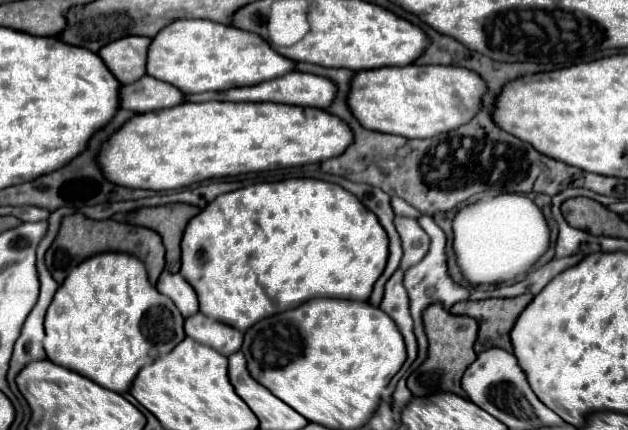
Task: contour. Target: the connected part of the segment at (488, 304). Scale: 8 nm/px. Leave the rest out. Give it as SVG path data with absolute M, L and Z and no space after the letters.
M524 293L514 299L484 299L484 301L460 301L450 311L454 315L474 317L480 325L476 339L476 353L482 353L490 347L500 347L512 351L510 329L514 327L520 311L532 301L534 295Z

